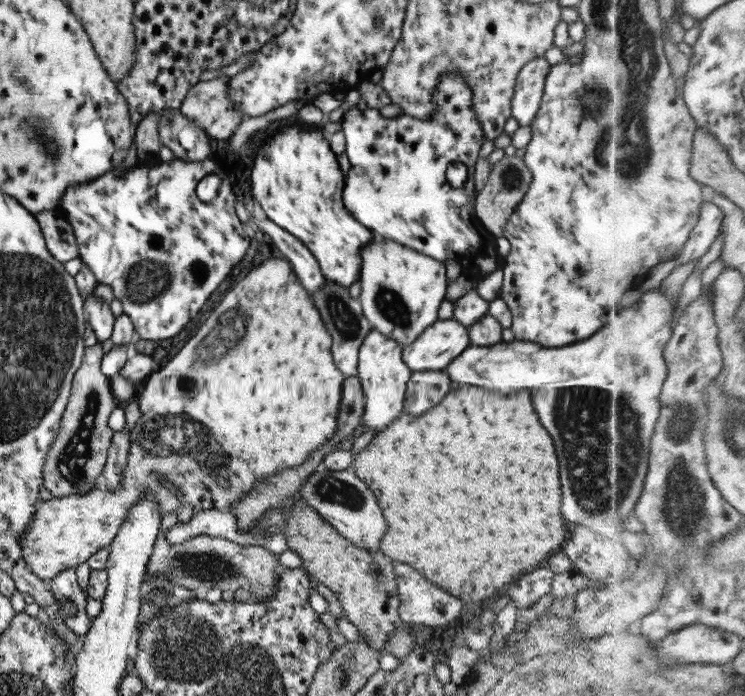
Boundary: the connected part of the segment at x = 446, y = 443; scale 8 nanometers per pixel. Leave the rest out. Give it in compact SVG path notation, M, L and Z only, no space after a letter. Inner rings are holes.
M453 385L445 398L439 402L439 404L435 404L431 410L427 410L425 414L421 414L421 416L413 416L407 414L405 411L402 411L383 429L383 431L379 431L372 436L371 441L367 444L363 449L359 450L354 457L353 462L351 464L351 471L359 478L359 480L363 480L363 484L373 492L373 496L377 498L377 504L379 504L379 508L381 508L381 512L383 512L383 518L385 518L385 524L387 524L387 530L385 530L385 534L381 536L379 540L378 551L380 551L384 556L387 556L392 562L403 562L403 564L409 564L413 570L417 570L421 576L425 576L428 582L431 582L433 585L437 586L439 589L455 596L460 601L464 603L479 603L485 598L492 596L494 592L500 590L505 586L505 584L509 584L511 580L513 581L513 577L517 576L517 574L525 573L526 570L532 569L534 566L537 566L542 560L545 561L549 558L548 552L557 547L561 547L565 539L565 526L563 526L563 520L561 520L561 514L559 514L559 508L561 508L561 490L559 490L559 480L557 480L557 460L555 460L555 454L553 454L553 444L551 444L551 438L549 438L549 434L541 428L541 424L537 422L537 416L535 416L535 412L533 412L533 408L531 408L531 402L525 398L519 398L519 396L528 396L526 393L512 393L508 392L507 394L499 394L501 398L497 398L493 404L491 402L481 402L479 400L479 396L475 398L475 394L477 392L483 392L483 394L495 394L495 393L486 393L481 387L471 386L471 385L463 385L463 386L455 386Z

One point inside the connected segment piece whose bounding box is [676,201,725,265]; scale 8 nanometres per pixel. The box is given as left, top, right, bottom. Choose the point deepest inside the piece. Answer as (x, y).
(708, 228)

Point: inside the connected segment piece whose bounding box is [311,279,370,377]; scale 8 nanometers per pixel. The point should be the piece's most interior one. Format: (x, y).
(342, 315)

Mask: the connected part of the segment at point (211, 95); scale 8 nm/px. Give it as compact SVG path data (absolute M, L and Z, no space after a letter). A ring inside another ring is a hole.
M219 76L189 87L179 107L180 114L199 125L211 140L225 140L245 120L227 97L229 77Z

